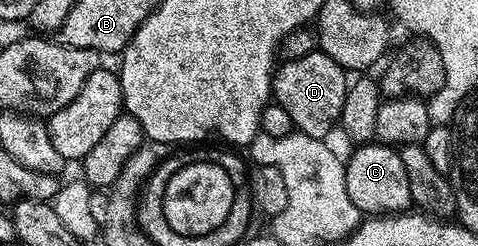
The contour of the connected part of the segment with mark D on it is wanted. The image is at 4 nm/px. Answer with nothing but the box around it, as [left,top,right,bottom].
[273,50,349,140]

